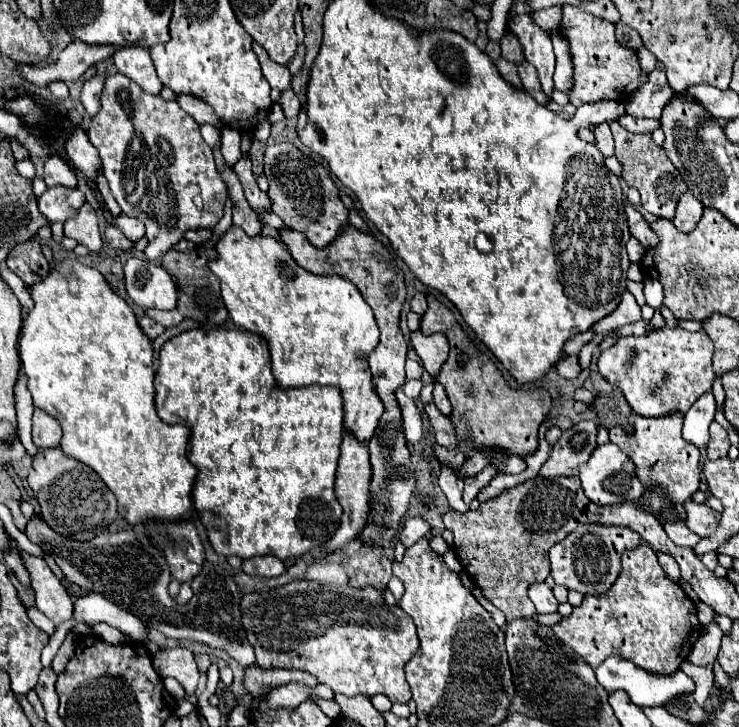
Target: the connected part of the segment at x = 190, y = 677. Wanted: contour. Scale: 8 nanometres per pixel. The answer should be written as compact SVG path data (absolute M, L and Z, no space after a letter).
M165 649L157 653L157 659L153 657L153 667L161 677L173 677L177 679L187 695L193 695L199 683L199 669L193 659L193 653L189 649Z

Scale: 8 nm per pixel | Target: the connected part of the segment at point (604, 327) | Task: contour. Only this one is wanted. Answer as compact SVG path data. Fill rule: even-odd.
M625 291L623 293L623 299L621 303L617 305L617 309L613 313L609 313L607 317L603 317L597 325L593 325L593 333L595 335L601 335L601 333L609 333L609 331L615 331L627 323L633 323L633 321L639 321L641 319L641 307L637 305L635 297Z

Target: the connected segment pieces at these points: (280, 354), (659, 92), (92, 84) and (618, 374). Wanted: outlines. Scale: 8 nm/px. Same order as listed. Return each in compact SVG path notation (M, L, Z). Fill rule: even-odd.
M237 225L225 235L221 235L217 243L217 259L209 261L209 269L221 281L221 295L227 305L227 311L235 325L245 331L257 333L269 343L273 375L277 383L287 387L303 387L303 385L335 385L343 393L343 409L345 409L345 429L353 431L359 441L369 441L375 433L377 421L383 415L383 401L375 391L373 373L369 373L369 351L379 345L379 329L373 319L371 307L365 303L361 293L345 279L337 275L313 275L299 267L283 241L277 241L269 235L249 237Z
M657 63L655 71L651 71L651 79L647 85L637 89L633 97L625 102L628 115L645 117L645 119L659 119L663 107L675 93L669 89L669 81L665 77L665 67Z
M93 77L93 79L85 81L85 85L81 89L81 103L91 117L95 117L97 109L101 109L101 103L99 103L101 89L103 89L103 77Z
M663 327L645 337L621 337L613 347L601 351L599 373L619 387L633 413L643 417L661 417L673 411L687 411L703 393L711 391L715 373L711 365L713 343L705 331L687 333L679 327ZM629 349L637 349L637 357L629 361Z

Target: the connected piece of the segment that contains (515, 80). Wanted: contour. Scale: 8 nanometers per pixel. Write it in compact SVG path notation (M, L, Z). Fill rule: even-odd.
M499 57L499 59L495 61L495 65L497 65L499 73L501 73L501 75L511 83L511 85L515 85L515 87L523 87L523 85L521 85L521 79L519 79L517 65L515 65L515 63L511 63L511 61L507 61L507 59Z

